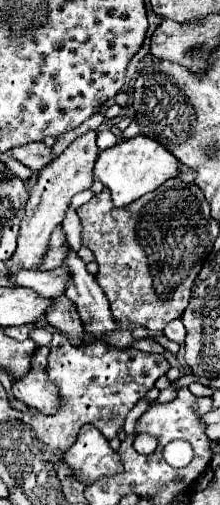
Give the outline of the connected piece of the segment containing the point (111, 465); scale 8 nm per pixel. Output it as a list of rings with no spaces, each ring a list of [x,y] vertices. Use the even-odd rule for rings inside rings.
[[[85,425],[75,445],[65,453],[65,463],[75,471],[75,477],[85,485],[99,477],[113,477],[123,471],[119,453],[109,447],[109,441],[99,429]]]

